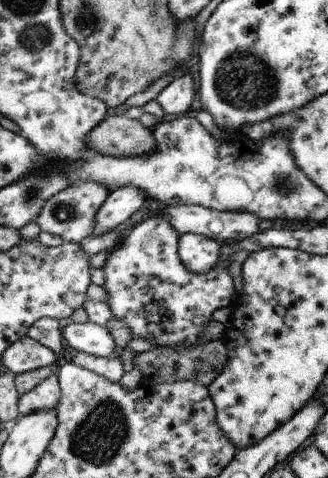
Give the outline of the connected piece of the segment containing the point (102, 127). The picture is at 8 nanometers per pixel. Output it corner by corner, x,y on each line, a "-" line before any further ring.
126,115
107,116
88,137
91,150
101,155
111,157
137,157
149,155
155,151
156,141
152,128
145,128
137,119
133,120

